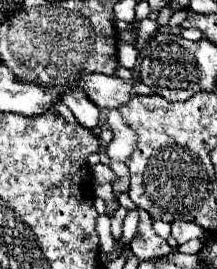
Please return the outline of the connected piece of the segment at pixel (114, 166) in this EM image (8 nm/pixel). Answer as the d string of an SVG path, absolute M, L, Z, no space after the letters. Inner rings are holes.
M110 160L110 168L118 175L118 182L114 183L113 194L115 198L119 193L126 192L130 186L130 173L127 166L119 161Z

